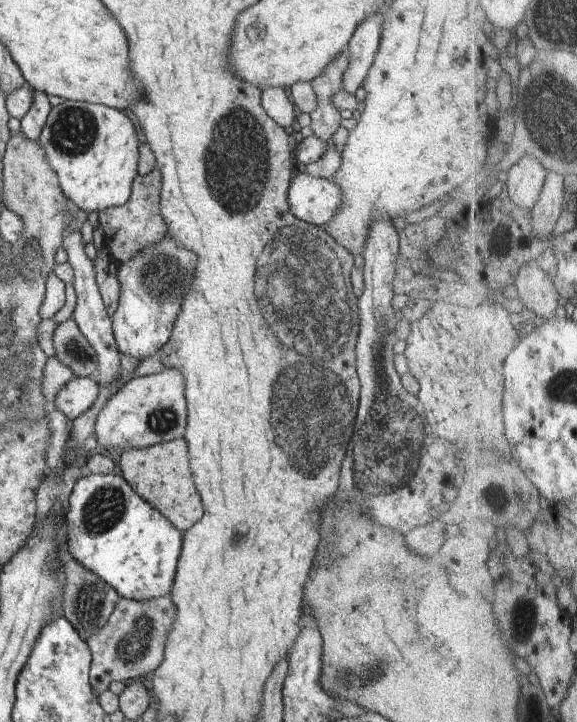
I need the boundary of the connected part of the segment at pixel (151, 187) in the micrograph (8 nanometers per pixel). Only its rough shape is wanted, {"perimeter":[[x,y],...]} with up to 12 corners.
{"perimeter":[[158,167],[99,212],[118,264],[168,236]]}

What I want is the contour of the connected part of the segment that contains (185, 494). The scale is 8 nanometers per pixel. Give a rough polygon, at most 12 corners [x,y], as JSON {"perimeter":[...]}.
{"perimeter":[[186,441],[126,448],[121,475],[184,532],[202,514]]}

